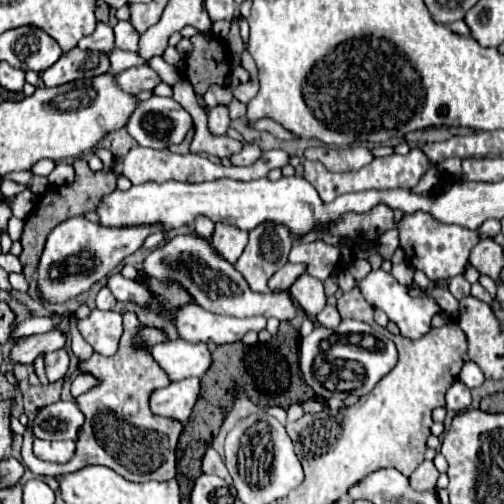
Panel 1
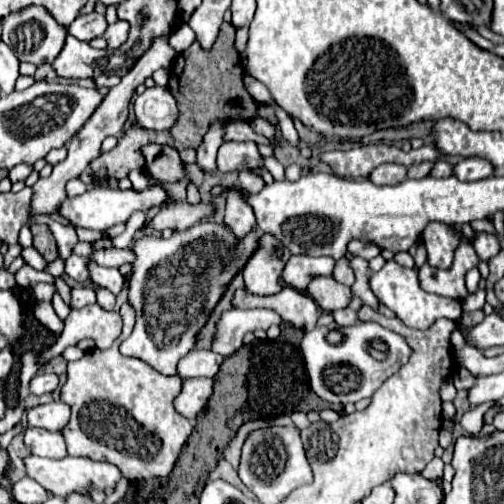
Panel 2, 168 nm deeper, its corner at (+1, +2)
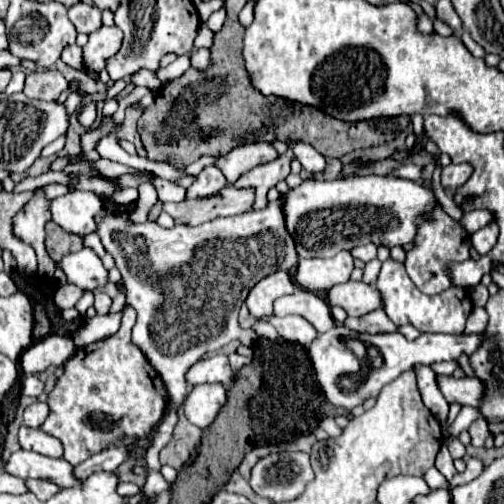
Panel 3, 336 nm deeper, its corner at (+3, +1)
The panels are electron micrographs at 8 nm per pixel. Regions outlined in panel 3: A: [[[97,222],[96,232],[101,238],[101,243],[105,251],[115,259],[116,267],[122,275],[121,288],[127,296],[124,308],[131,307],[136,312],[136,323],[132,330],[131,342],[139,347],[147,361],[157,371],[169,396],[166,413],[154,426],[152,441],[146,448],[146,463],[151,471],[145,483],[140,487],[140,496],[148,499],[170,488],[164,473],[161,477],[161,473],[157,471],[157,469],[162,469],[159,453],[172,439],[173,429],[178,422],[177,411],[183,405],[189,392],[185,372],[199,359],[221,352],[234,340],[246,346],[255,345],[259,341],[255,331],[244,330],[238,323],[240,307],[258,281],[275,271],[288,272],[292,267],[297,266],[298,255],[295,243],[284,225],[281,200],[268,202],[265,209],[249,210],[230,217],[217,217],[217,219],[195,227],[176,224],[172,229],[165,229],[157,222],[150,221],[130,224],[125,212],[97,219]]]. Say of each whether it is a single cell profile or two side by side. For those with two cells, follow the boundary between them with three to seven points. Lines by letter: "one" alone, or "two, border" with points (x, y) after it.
A: one

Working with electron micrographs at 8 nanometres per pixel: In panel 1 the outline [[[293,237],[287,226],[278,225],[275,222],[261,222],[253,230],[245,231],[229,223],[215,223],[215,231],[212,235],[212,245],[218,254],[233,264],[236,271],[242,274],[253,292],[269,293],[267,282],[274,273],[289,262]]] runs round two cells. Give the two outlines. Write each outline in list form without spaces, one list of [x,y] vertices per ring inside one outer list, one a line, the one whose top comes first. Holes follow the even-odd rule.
[[[272,221],[261,222],[261,225],[248,231],[248,234],[248,242],[244,251],[233,266],[246,279],[253,292],[269,293],[267,282],[277,270],[289,262],[289,252],[291,252],[295,241],[291,237],[290,229],[287,229],[287,226],[278,225]]]
[[[215,223],[212,245],[218,254],[230,264],[236,264],[248,242],[248,231],[230,226],[229,223]]]

